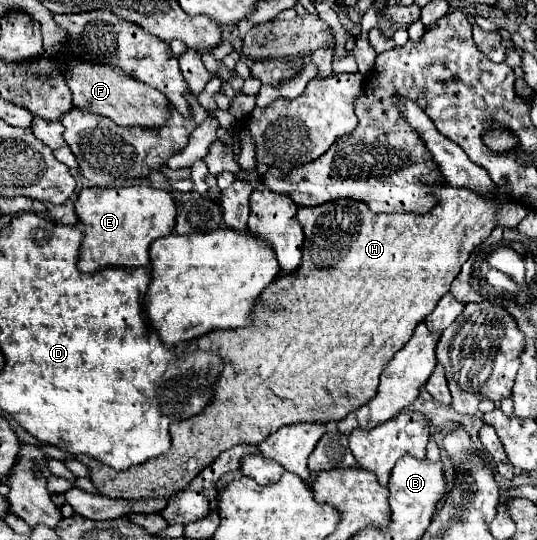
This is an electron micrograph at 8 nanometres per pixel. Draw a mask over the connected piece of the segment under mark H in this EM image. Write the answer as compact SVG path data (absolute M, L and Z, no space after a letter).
M432 184L428 190L438 198L438 206L420 216L410 212L374 214L366 202L354 198L298 208L298 220L306 236L302 264L290 274L280 274L272 288L262 292L262 300L258 300L258 308L254 308L256 322L252 326L214 330L194 340L194 348L218 346L224 358L224 372L216 382L214 404L210 404L206 412L170 426L172 448L166 454L124 472L104 470L104 464L98 464L98 460L78 454L76 460L92 470L90 478L100 494L126 500L160 496L168 500L174 492L186 488L202 468L210 466L224 450L236 444L256 446L286 424L334 424L374 398L386 362L410 340L414 328L450 290L452 280L472 250L496 228L496 216L504 206L502 202L512 200L502 188L498 188L496 194L480 194L470 188Z

